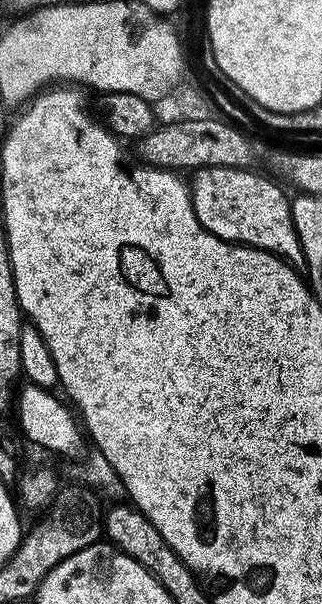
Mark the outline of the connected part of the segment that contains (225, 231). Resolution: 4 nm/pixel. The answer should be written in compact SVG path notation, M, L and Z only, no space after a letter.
M199 167L192 172L187 186L195 209L195 217L199 221L199 225L203 225L203 229L207 229L212 235L223 241L266 251L275 257L279 257L288 267L301 269L305 266L305 254L303 253L303 245L299 241L299 233L295 229L293 205L290 196L285 196L284 189L286 190L286 188L276 178L274 179L260 175L257 169Z

